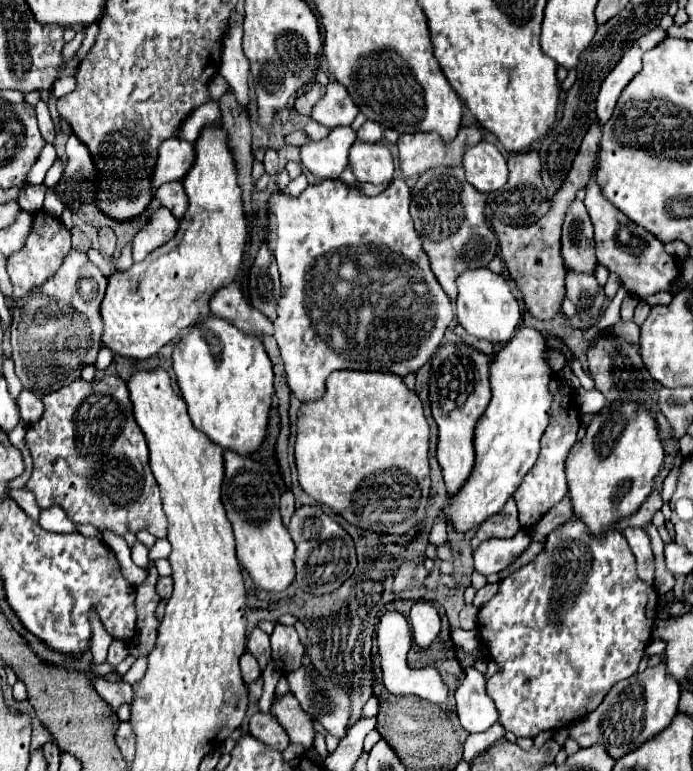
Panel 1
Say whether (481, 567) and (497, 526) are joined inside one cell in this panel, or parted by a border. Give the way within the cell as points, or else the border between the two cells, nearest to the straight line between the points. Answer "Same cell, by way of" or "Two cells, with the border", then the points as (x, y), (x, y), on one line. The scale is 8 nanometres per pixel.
Two cells, with the border (473, 550), (476, 550), (480, 546), (480, 543), (483, 543), (488, 539), (512, 538), (514, 537), (514, 535), (517, 535), (521, 531), (521, 529)

